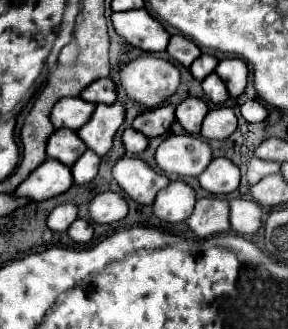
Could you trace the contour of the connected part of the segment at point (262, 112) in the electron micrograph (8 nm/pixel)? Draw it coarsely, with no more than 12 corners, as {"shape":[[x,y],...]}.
{"shape":[[259,101],[241,105],[241,115],[249,123],[267,117],[267,109]]}

